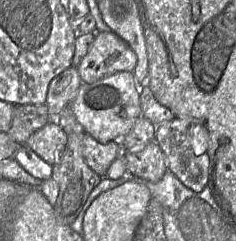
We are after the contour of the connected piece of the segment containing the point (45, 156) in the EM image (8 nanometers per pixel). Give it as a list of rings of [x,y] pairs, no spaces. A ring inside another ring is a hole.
[[[52,119],[35,131],[25,144],[47,163],[54,165],[62,156],[67,141],[63,128],[57,120]]]

